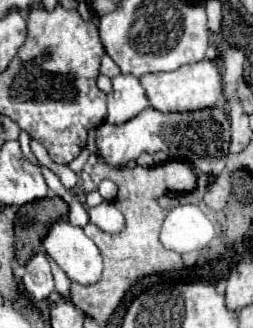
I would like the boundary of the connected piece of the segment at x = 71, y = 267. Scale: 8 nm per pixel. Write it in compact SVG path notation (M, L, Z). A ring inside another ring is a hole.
M65 218L55 222L43 240L43 248L67 274L71 282L91 286L101 280L101 254L83 228L69 224Z

